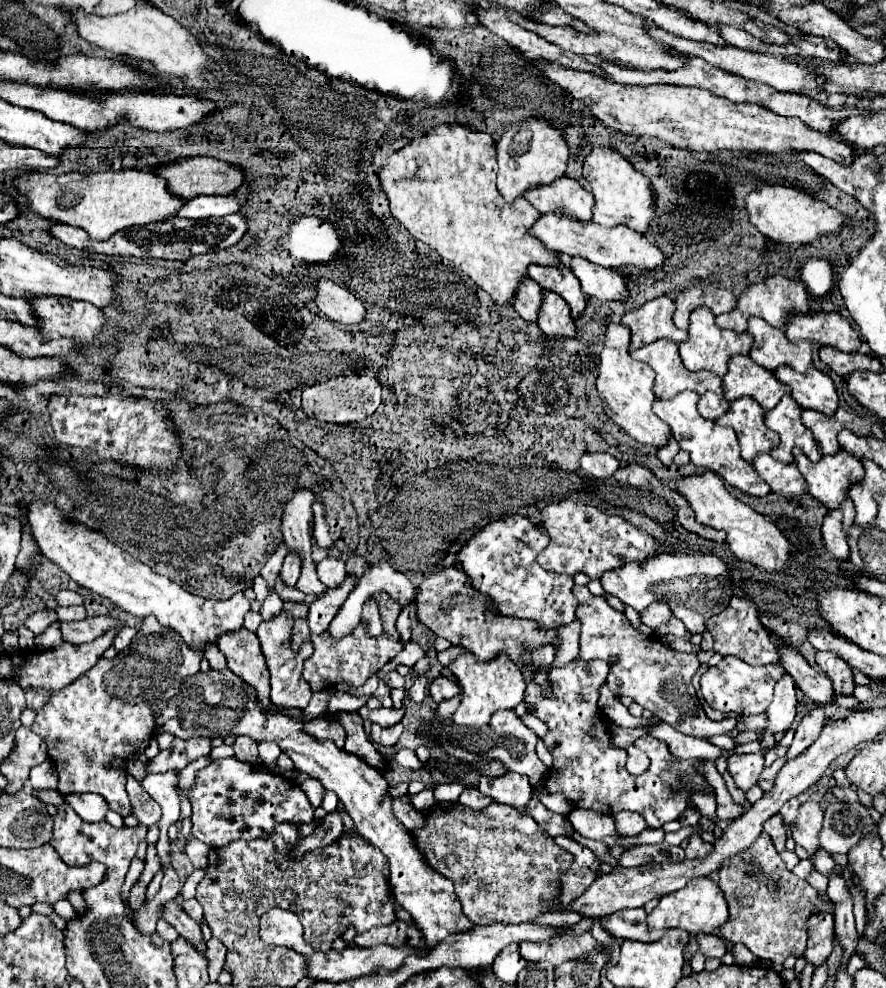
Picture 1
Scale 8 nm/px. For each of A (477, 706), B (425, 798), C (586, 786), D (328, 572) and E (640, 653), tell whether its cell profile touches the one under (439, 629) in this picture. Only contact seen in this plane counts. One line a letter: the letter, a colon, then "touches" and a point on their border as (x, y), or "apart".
A: touches (498, 657)
B: apart
C: touches (552, 659)
D: apart
E: touches (580, 635)

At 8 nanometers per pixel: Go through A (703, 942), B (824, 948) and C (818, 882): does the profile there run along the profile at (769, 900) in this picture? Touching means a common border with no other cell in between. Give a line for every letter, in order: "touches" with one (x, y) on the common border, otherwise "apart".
A: touches (722, 937)
B: touches (806, 929)
C: touches (816, 890)

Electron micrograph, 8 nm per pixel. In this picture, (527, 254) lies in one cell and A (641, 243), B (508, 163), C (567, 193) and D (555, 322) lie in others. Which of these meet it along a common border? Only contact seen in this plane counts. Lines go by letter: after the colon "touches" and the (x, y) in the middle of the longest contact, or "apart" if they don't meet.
A: touches (541, 240)
B: touches (496, 180)
C: touches (531, 204)
D: apart

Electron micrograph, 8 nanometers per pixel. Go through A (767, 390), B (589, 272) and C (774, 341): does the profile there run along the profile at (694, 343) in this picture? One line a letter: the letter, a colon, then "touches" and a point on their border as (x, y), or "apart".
A: touches (729, 362)
B: apart
C: touches (752, 341)

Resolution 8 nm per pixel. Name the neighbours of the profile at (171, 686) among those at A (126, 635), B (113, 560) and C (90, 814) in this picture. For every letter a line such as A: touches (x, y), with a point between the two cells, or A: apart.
A: touches (130, 643)
B: touches (175, 633)
C: touches (91, 792)

